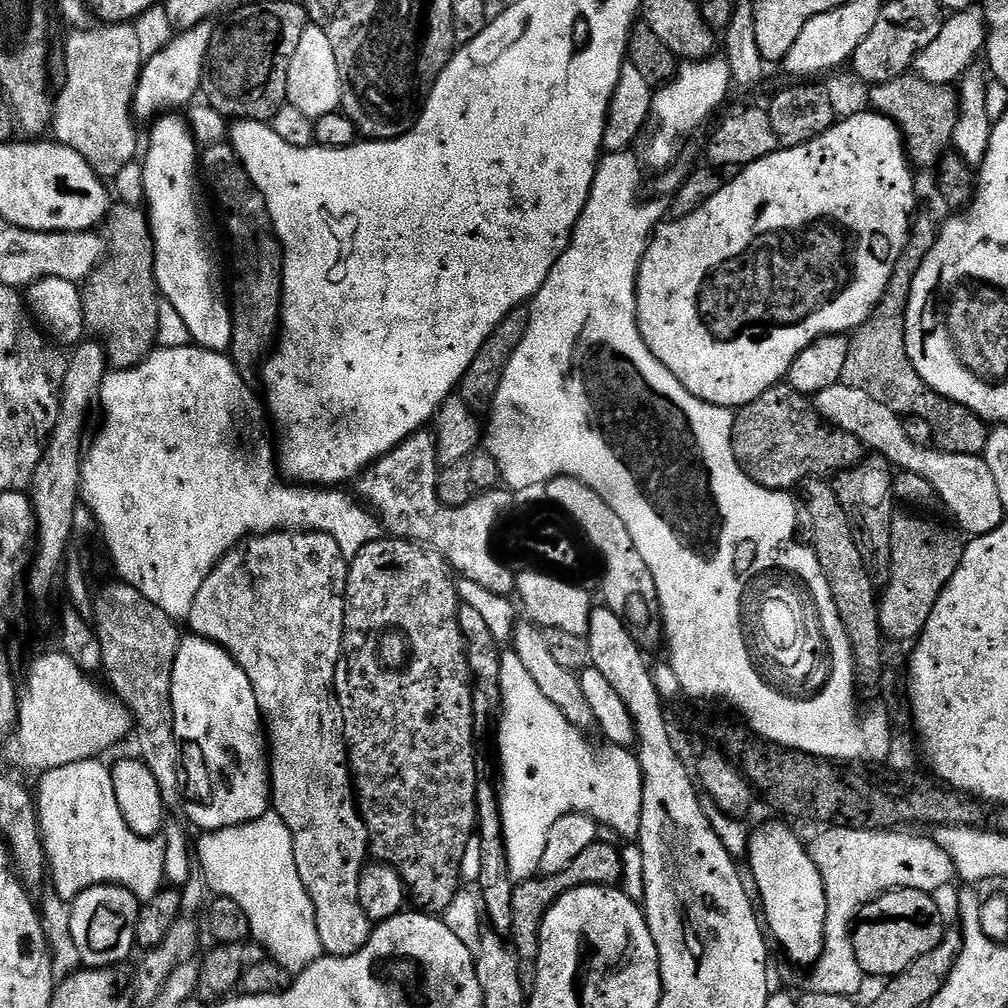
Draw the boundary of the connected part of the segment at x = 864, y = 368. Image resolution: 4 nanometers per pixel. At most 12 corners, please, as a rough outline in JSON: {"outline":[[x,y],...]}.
{"outline":[[924,210],[840,383],[952,436],[974,413],[939,396],[908,353],[913,280],[939,223]]}

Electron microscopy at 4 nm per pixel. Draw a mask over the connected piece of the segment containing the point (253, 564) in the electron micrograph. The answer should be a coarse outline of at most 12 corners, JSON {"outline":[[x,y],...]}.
{"outline":[[266,532],[187,627],[254,686],[318,938],[372,936],[335,674],[349,557]]}

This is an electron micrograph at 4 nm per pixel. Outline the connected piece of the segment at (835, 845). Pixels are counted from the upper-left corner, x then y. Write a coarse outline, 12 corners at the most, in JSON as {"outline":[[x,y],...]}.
{"outline":[[867,826],[810,844],[828,917],[813,992],[856,998],[860,909],[957,879],[931,835]]}

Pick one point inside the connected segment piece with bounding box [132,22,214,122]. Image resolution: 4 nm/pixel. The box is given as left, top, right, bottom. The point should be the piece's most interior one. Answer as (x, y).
(171, 78)

